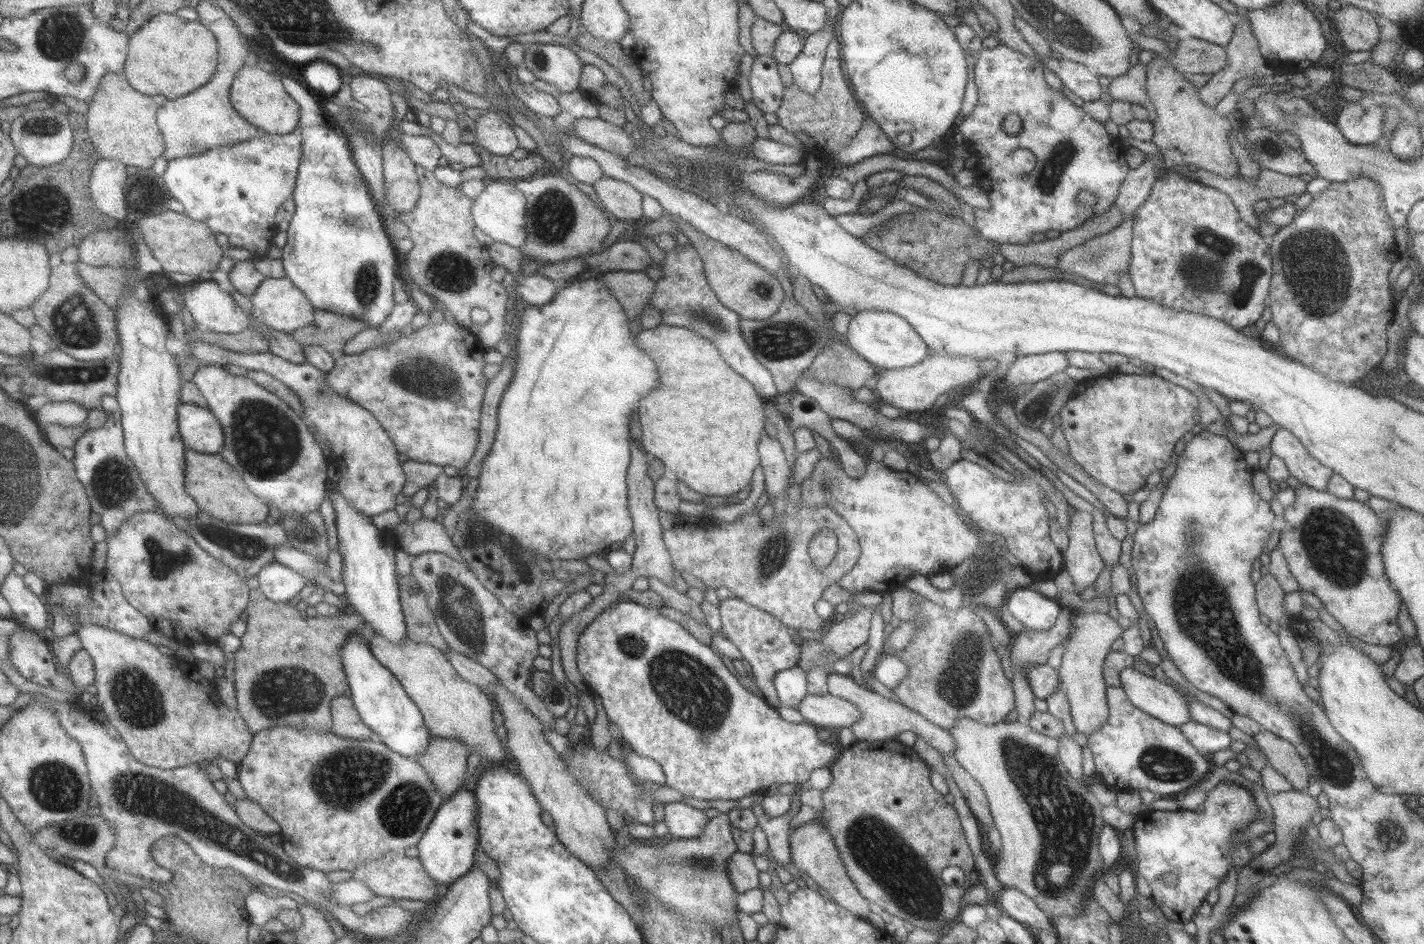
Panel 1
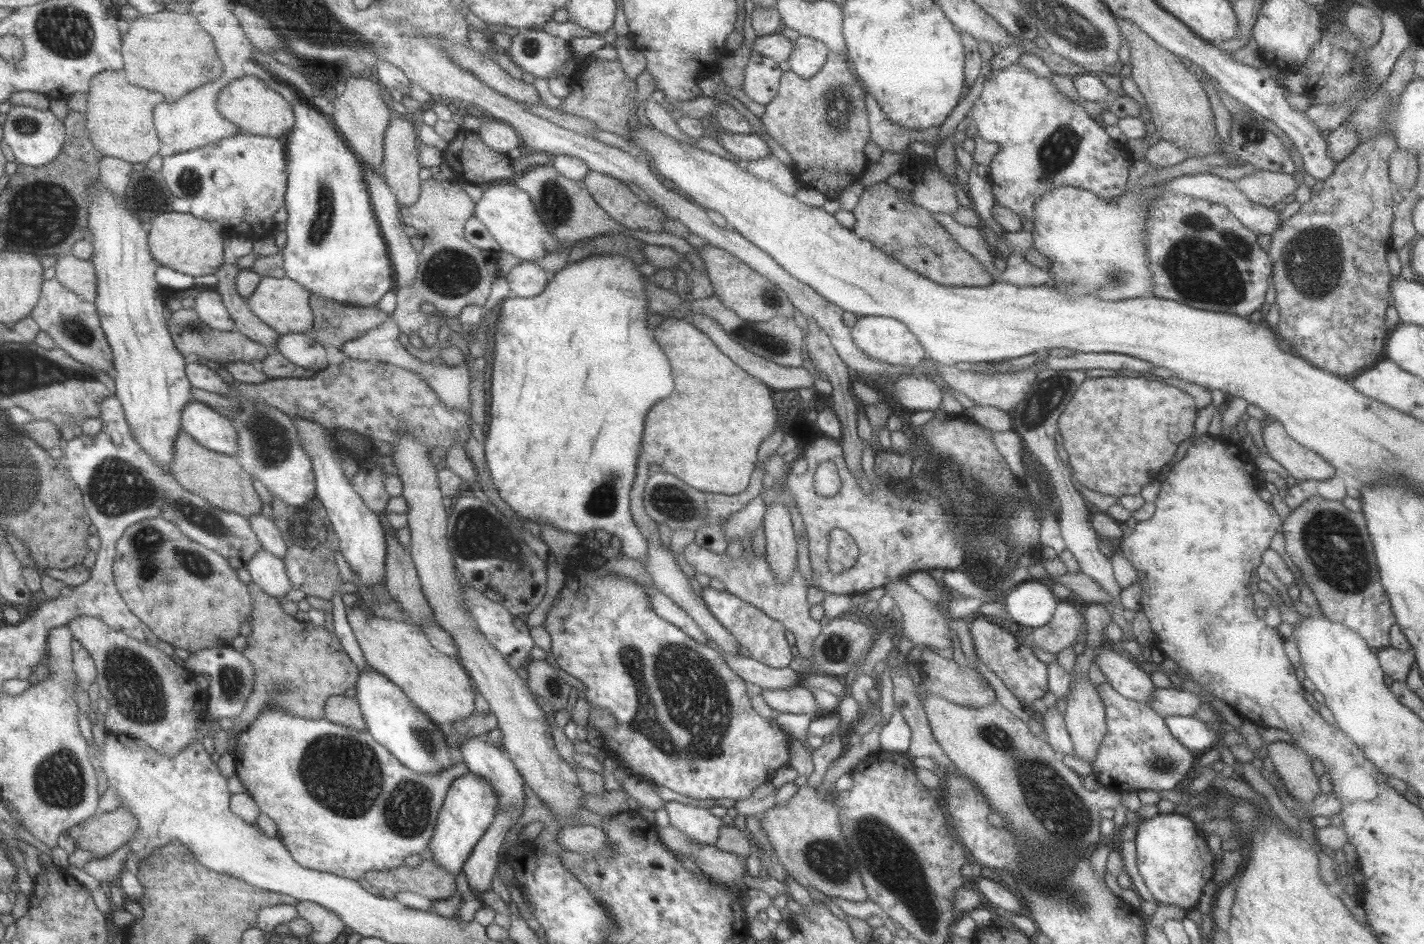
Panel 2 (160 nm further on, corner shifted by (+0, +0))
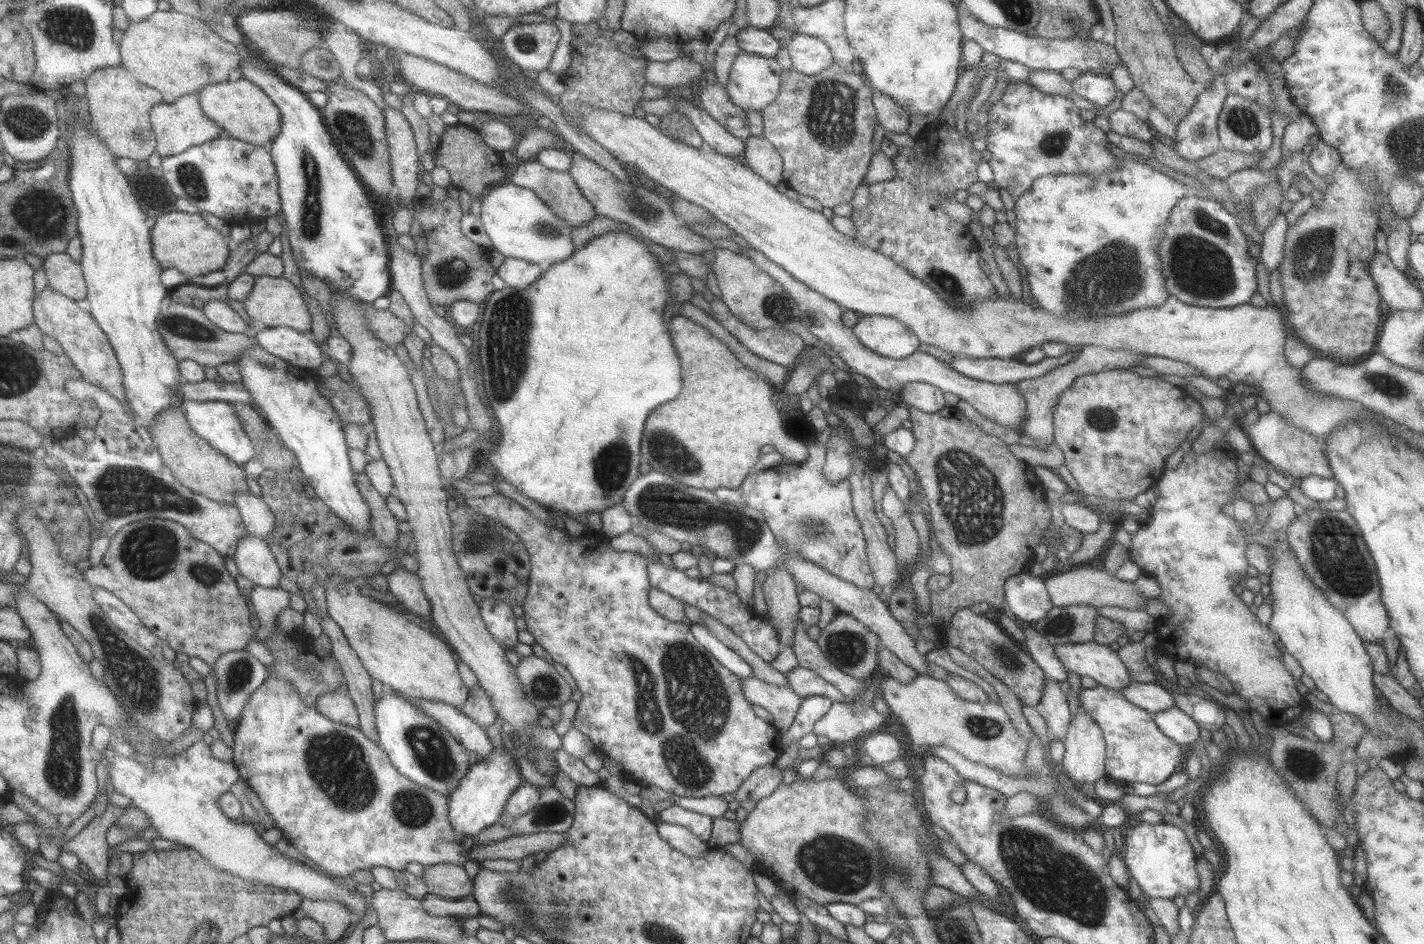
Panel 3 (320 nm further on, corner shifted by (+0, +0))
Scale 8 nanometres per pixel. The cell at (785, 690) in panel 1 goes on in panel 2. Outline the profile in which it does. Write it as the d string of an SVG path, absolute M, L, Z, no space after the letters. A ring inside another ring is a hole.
M711 639L706 640L715 653L721 656L726 665L744 682L756 684L761 689L782 689L792 687L800 682L800 674L791 667L770 667L753 658L749 658L744 652L728 654L720 649Z

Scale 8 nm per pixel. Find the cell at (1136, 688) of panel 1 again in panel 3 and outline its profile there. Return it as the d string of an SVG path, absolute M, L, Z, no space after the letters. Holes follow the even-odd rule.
M1091 640L1084 643L1057 643L1053 653L1063 668L1077 676L1089 676L1098 685L1121 690L1129 684L1127 669L1108 645Z

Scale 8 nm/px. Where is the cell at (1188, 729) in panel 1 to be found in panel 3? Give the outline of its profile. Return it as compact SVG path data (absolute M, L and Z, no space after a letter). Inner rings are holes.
M1175 705L1151 714L1157 728L1173 742L1188 747L1192 742L1199 741L1199 726L1185 712Z

